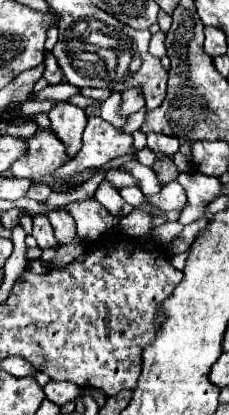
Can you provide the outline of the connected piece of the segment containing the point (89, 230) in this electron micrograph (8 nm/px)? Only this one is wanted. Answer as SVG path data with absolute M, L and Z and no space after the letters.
M91 198L62 208L74 218L77 235L81 239L94 241L101 235L118 230L120 219L109 214L105 207L94 201L97 200Z

